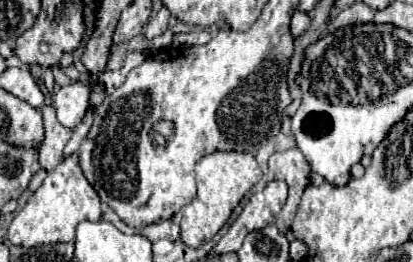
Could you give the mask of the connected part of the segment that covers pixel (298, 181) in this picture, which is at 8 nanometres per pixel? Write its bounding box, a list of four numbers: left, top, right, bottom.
[269,147,311,233]

